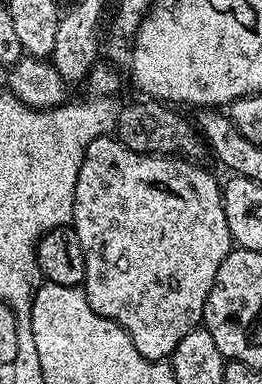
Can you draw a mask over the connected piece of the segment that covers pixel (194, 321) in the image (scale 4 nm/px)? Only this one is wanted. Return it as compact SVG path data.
M113 135L92 141L80 162L72 227L84 254L88 306L118 324L146 360L165 361L180 338L202 324L202 311L220 262L232 251L219 181L177 156L133 152Z

